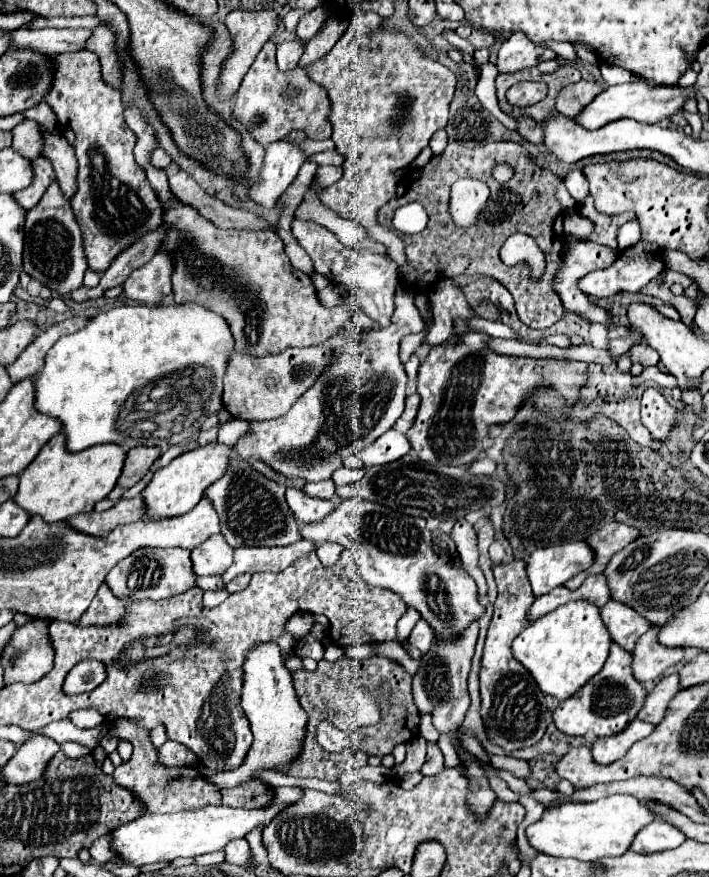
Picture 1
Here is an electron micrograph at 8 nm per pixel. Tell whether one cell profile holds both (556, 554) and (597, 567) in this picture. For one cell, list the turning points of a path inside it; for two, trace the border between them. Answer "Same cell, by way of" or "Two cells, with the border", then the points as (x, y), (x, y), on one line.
Two cells, with the border (564, 585), (575, 575), (591, 567), (594, 561), (592, 549), (587, 545), (586, 540)

